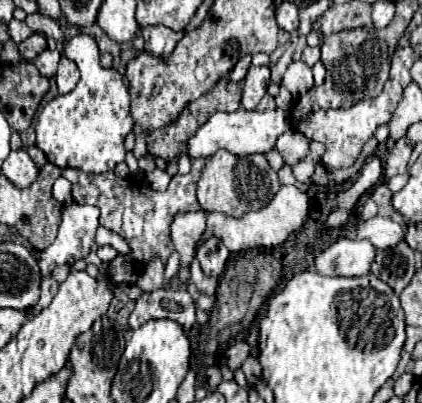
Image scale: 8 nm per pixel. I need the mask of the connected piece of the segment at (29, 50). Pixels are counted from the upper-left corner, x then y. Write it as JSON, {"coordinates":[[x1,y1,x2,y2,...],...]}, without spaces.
{"coordinates":[[32,34,24,42,20,42,18,48,20,48,20,54,24,60,32,60,38,52,42,52,46,48,46,38,42,34]]}

